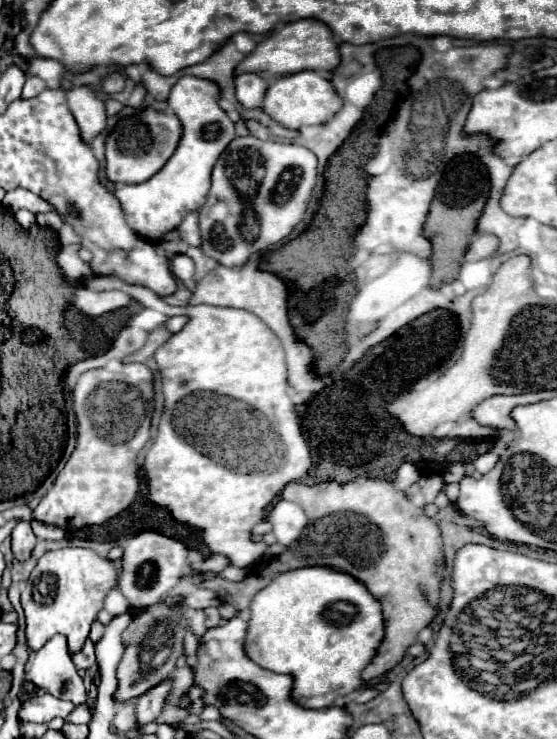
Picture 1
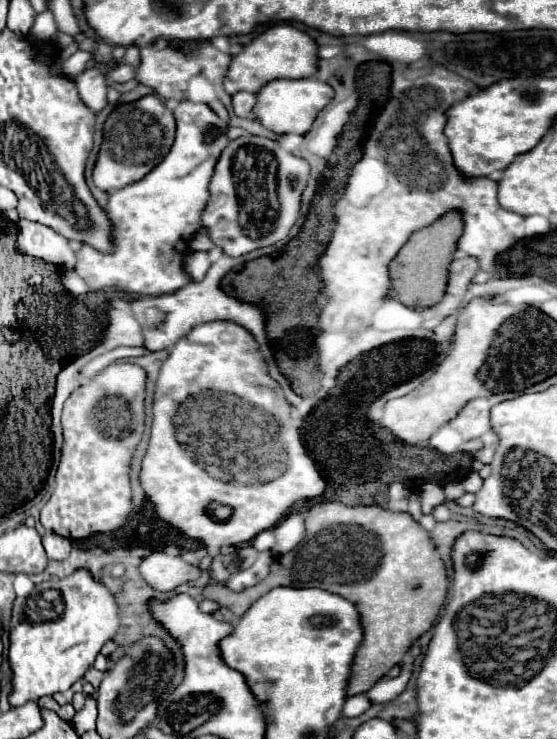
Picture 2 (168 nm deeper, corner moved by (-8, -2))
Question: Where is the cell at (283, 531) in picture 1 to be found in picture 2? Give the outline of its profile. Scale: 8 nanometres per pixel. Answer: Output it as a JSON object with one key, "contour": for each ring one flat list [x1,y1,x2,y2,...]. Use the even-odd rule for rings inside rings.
{"contour":[[291,514,291,516,283,518,283,522,279,522,273,528,273,532,275,532,275,546,271,548,271,552,275,556,291,552,303,540,303,534,305,534,303,516,301,514]]}

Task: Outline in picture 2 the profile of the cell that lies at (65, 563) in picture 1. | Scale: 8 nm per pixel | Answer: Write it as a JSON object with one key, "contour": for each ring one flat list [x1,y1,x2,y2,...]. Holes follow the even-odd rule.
{"contour":[[87,570,39,584,29,596,17,598,9,622,9,666,11,666,11,708,29,700,69,690,87,668,93,666,101,646,117,634,119,610,113,594],[33,614,33,616,31,616],[47,614,61,618,49,620]]}

